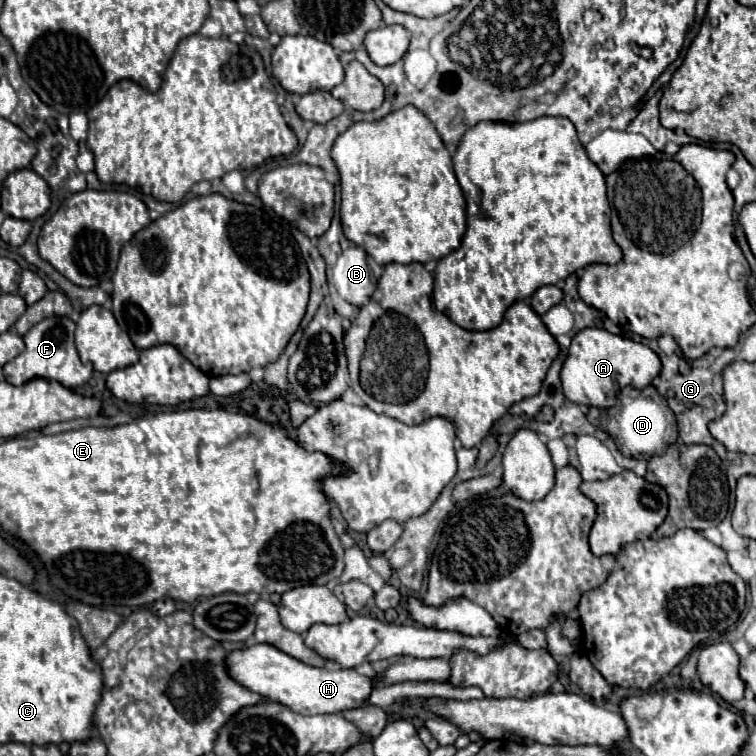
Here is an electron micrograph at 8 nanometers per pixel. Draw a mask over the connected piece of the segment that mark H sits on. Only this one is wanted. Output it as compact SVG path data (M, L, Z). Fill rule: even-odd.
M255 643L243 649L231 651L225 657L225 663L227 663L229 677L235 679L239 685L247 687L249 691L269 701L277 701L301 715L341 713L351 707L361 707L373 689L371 679L355 673L353 669L311 667L293 659L291 655L279 651L277 647L269 643Z

